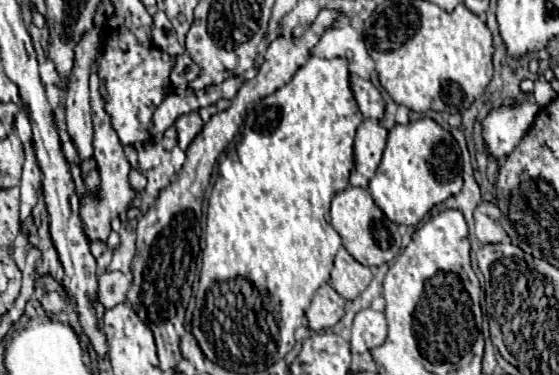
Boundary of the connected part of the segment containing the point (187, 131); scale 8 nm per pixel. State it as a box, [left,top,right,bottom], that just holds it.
[174,112,204,150]

